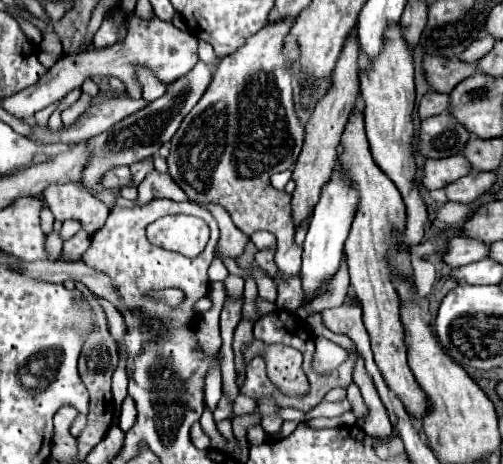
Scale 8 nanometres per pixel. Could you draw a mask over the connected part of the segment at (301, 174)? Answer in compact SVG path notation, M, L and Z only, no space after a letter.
M354 29L350 31L340 57L336 61L336 67L332 71L332 85L326 91L326 95L318 101L318 105L314 107L308 123L306 123L306 137L304 137L304 147L300 157L296 159L296 167L294 167L294 183L296 189L292 193L292 221L294 227L298 227L302 221L310 219L310 213L314 211L314 205L318 203L318 197L322 193L322 187L326 185L326 181L330 181L330 175L336 167L336 149L340 145L340 137L344 131L344 125L354 109L354 101L358 99L360 93L360 83L358 83L358 37L354 37Z

